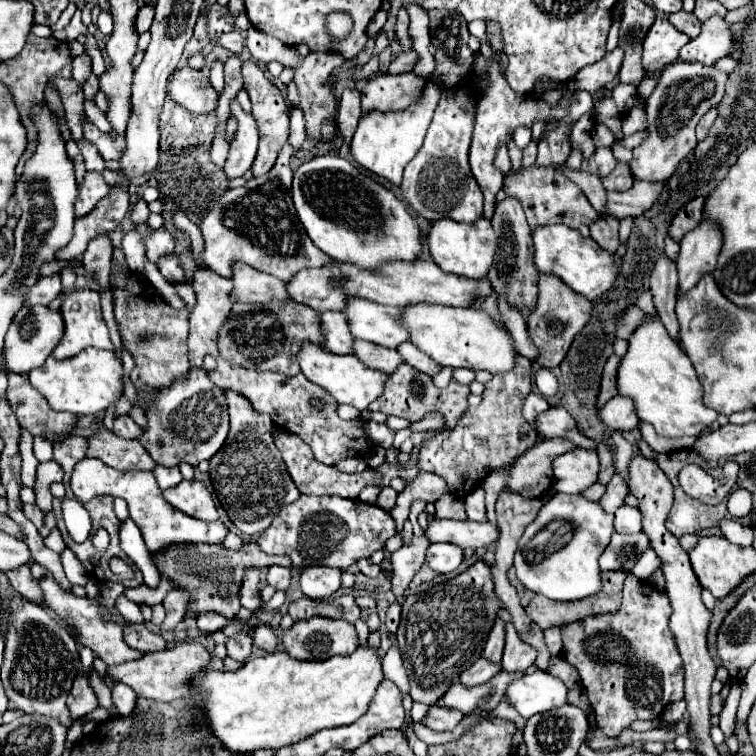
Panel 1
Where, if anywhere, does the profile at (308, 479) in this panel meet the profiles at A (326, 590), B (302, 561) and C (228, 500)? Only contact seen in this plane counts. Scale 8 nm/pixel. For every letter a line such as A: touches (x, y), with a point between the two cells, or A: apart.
A: apart
B: touches (329, 494)
C: touches (285, 465)

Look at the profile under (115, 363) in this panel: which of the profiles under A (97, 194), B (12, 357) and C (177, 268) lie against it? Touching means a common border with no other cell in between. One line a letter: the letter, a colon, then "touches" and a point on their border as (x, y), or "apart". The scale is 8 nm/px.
A: apart
B: touches (39, 365)
C: apart

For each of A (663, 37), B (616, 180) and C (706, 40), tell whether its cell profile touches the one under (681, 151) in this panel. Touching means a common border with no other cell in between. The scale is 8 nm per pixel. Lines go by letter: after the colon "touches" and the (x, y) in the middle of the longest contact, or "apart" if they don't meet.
A: touches (668, 64)
B: touches (632, 171)
C: touches (696, 61)

